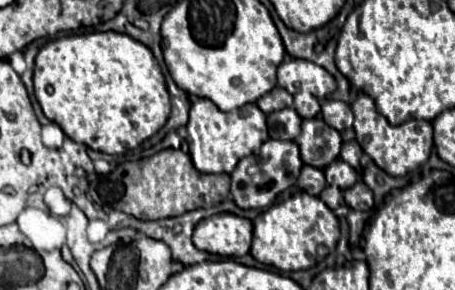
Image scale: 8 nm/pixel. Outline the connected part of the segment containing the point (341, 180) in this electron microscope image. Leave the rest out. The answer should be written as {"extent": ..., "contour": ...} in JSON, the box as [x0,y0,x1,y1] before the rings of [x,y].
{"extent":[324,160,358,190],"contour":[[[336,160],[336,164],[330,164],[324,170],[324,174],[326,174],[326,180],[330,186],[338,186],[342,190],[350,188],[358,180],[358,172],[350,164],[346,164],[344,160]]]}

